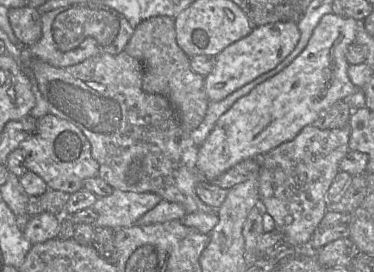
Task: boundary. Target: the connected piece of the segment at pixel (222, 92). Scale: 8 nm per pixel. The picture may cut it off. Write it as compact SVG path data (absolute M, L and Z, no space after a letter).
M275 22L255 27L246 37L232 43L216 56L215 66L205 76L205 91L210 102L218 102L262 74L274 69L296 47L300 30L295 22Z

